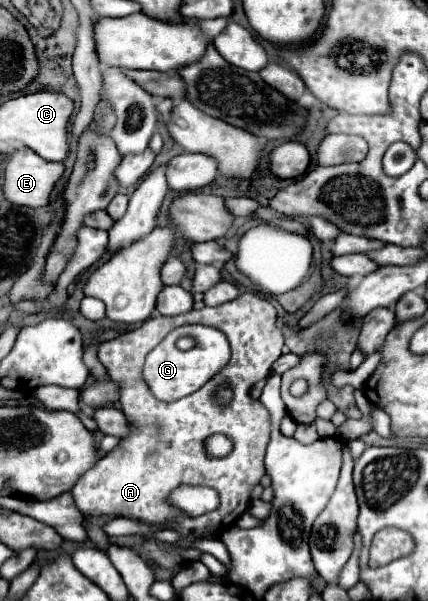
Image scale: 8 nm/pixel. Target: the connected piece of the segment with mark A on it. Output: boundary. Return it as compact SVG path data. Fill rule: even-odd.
M242 293L238 299L220 307L204 307L178 317L148 319L136 329L124 333L124 337L102 343L98 347L98 359L112 379L122 383L122 411L134 429L114 451L100 457L98 463L74 485L72 497L80 513L88 517L108 515L140 519L162 529L178 531L180 541L172 547L182 551L190 549L196 539L218 539L218 533L236 523L236 519L248 509L250 491L266 475L264 453L270 441L270 417L268 409L264 409L258 399L250 397L250 389L256 381L270 375L272 363L282 355L282 347L284 337L276 327L276 307L256 293ZM188 321L216 327L228 335L232 359L224 371L215 375L200 391L174 403L162 403L144 385L140 371L146 355L172 329L186 325ZM220 385L230 385L230 405L208 403ZM214 433L224 433L234 441L234 451L224 459L208 459L202 449L202 441ZM180 485L206 485L216 489L219 507L196 519L190 519L179 509L170 509L166 497Z

